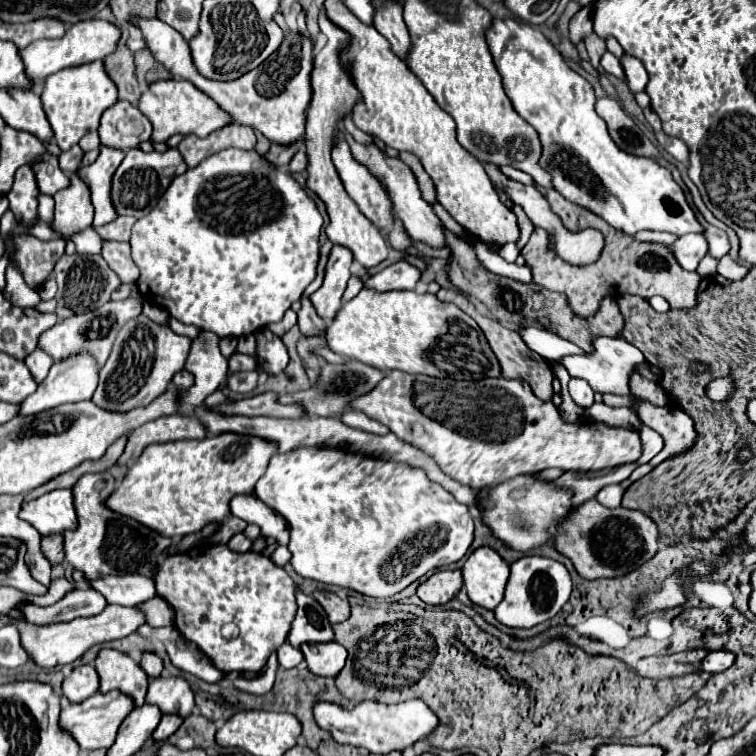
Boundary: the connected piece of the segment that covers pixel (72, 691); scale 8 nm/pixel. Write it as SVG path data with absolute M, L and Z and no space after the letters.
M93 666L75 668L63 682L63 696L69 702L83 702L99 690L99 676Z

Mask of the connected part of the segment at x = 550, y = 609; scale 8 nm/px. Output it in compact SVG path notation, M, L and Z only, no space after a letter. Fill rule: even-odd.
M525 556L511 564L511 576L507 582L505 598L495 608L495 618L503 626L527 630L557 616L563 604L569 600L569 596L571 596L571 578L563 564L543 556Z

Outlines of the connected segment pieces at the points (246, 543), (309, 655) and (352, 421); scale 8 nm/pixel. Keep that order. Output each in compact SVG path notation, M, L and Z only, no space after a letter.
M243 532L235 534L228 542L231 550L244 553L251 550L253 541L248 539Z
M323 642L323 644L303 644L301 652L309 670L317 676L333 676L345 664L347 650L337 642Z
M347 410L347 412L343 414L341 422L343 422L345 426L357 428L357 430L365 430L365 432L371 432L371 434L387 434L387 432L389 432L387 426L383 426L383 424L367 418L367 416L365 416L363 412L359 412L359 410Z

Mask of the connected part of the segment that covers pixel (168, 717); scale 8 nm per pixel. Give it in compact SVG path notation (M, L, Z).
M165 714L165 716L161 718L157 730L153 732L153 738L155 738L155 740L169 738L169 736L181 726L181 722L183 722L183 718L179 718L179 716L175 716L175 714Z

